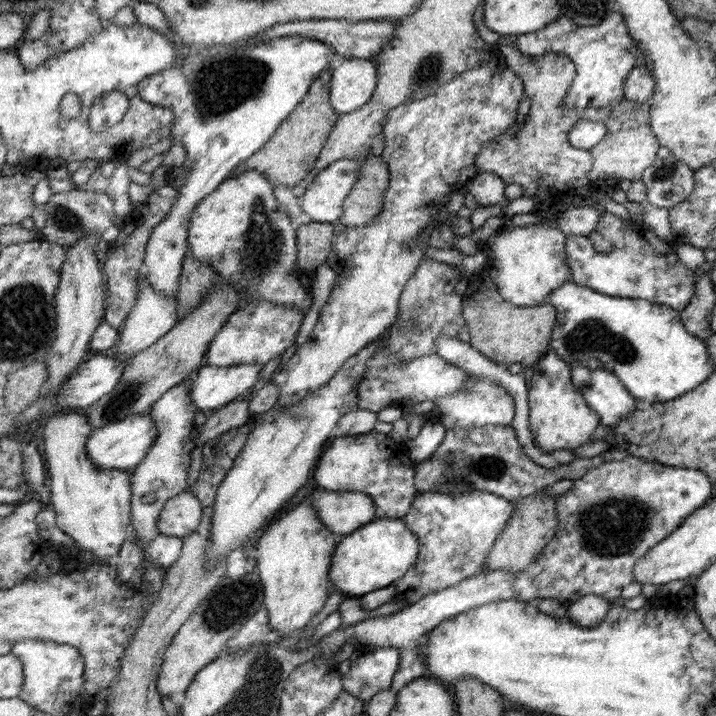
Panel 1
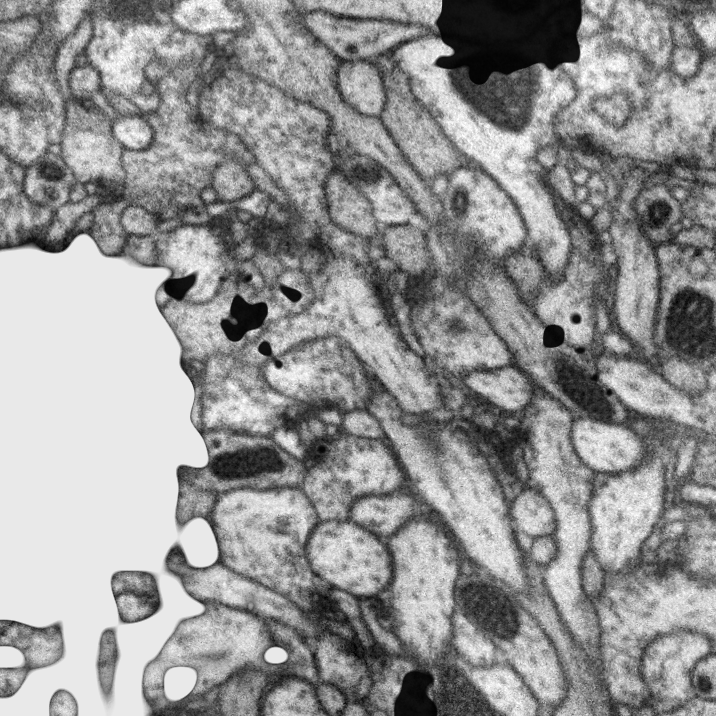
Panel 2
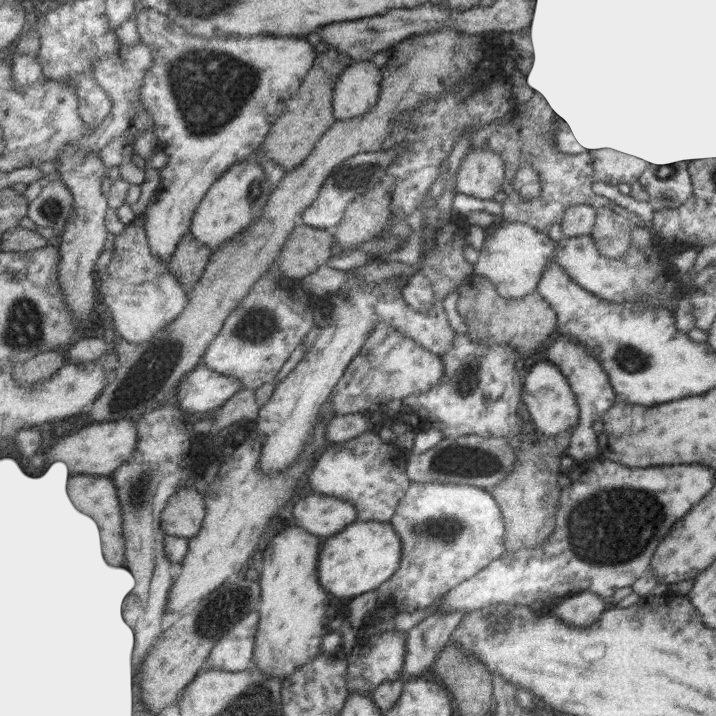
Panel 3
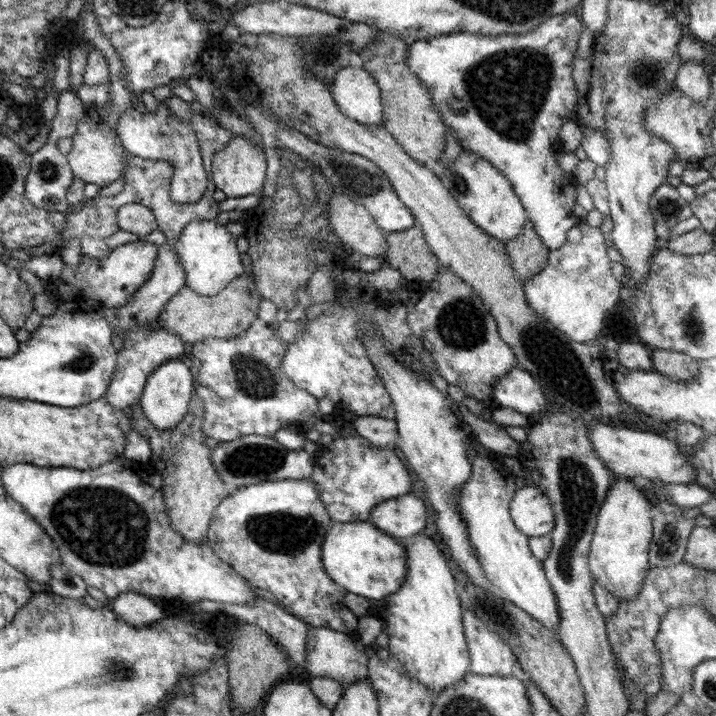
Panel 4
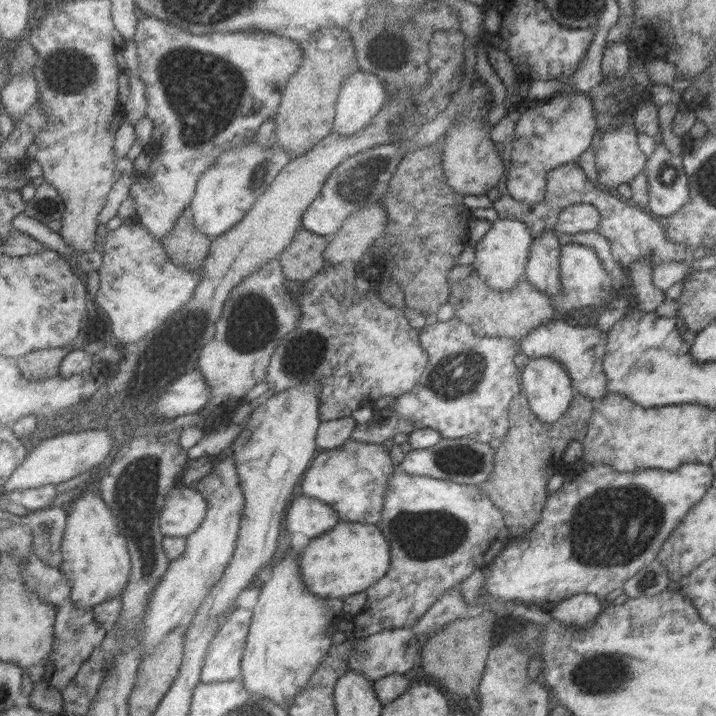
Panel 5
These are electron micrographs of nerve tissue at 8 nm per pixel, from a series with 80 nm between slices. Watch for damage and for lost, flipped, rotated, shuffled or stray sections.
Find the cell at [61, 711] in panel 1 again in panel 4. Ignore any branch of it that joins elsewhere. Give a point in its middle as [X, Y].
[688, 636]

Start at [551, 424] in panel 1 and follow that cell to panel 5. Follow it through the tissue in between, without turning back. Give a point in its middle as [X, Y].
[546, 385]

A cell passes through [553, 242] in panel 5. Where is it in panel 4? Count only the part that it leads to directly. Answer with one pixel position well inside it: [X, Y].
[70, 361]

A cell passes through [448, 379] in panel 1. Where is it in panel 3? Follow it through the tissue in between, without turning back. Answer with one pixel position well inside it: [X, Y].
[389, 367]

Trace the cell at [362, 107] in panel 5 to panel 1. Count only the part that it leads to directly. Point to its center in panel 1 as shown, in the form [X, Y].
[351, 84]

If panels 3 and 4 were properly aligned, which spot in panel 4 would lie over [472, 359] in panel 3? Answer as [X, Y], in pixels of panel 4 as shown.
[243, 359]

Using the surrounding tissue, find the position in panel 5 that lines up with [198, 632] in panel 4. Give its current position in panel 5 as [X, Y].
[517, 632]

